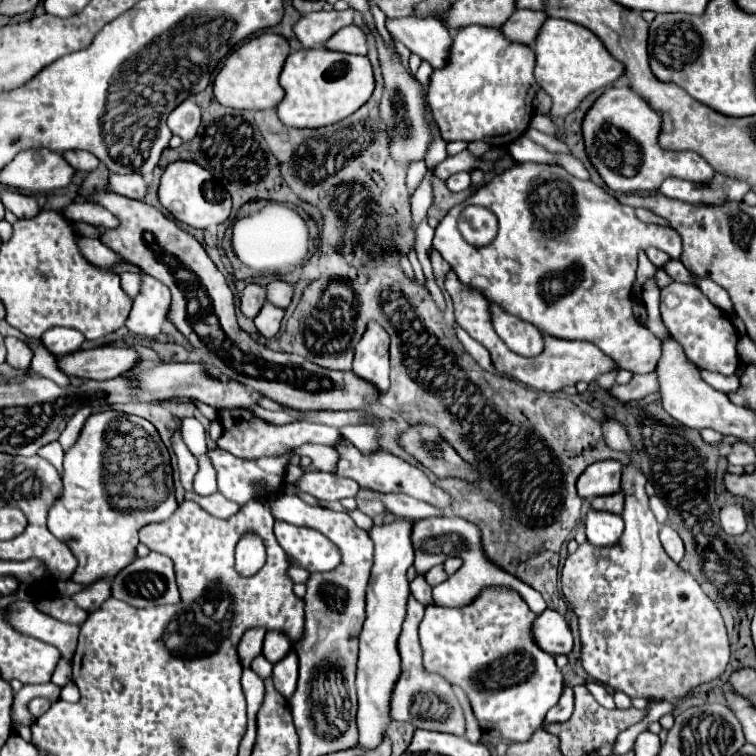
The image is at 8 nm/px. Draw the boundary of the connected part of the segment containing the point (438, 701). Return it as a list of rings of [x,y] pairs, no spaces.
[[[410,595],[406,619],[402,623],[402,633],[398,637],[398,653],[402,659],[402,673],[392,689],[390,717],[394,721],[408,721],[418,729],[464,735],[464,715],[458,705],[458,699],[454,697],[454,693],[450,689],[450,683],[444,681],[444,677],[440,677],[438,673],[428,673],[422,667],[420,643],[418,643],[418,625],[422,621],[422,617],[424,617],[424,605]]]

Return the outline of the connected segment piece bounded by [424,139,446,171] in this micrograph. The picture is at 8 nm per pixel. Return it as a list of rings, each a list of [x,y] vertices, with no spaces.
[[[442,139],[442,141],[436,141],[436,145],[432,145],[432,149],[428,151],[428,157],[424,159],[424,161],[426,161],[426,167],[428,167],[430,171],[434,171],[436,165],[438,165],[444,157],[446,157],[446,141]]]

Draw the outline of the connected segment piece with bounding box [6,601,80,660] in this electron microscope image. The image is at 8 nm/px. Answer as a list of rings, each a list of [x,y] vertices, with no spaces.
[[[30,601],[10,603],[10,607],[6,609],[6,619],[16,631],[24,635],[42,635],[46,643],[54,645],[60,651],[62,658],[72,660],[78,643],[79,625],[44,615]]]

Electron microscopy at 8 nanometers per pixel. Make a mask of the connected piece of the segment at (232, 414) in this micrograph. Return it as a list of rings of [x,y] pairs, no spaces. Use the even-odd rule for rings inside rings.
[[[218,409],[218,417],[222,423],[222,437],[218,439],[218,447],[236,455],[236,457],[264,457],[264,455],[280,455],[294,449],[296,445],[304,443],[322,443],[332,445],[336,443],[336,437],[340,437],[340,431],[328,425],[318,423],[306,423],[306,421],[294,421],[286,425],[274,425],[260,417],[256,417],[250,409]]]

